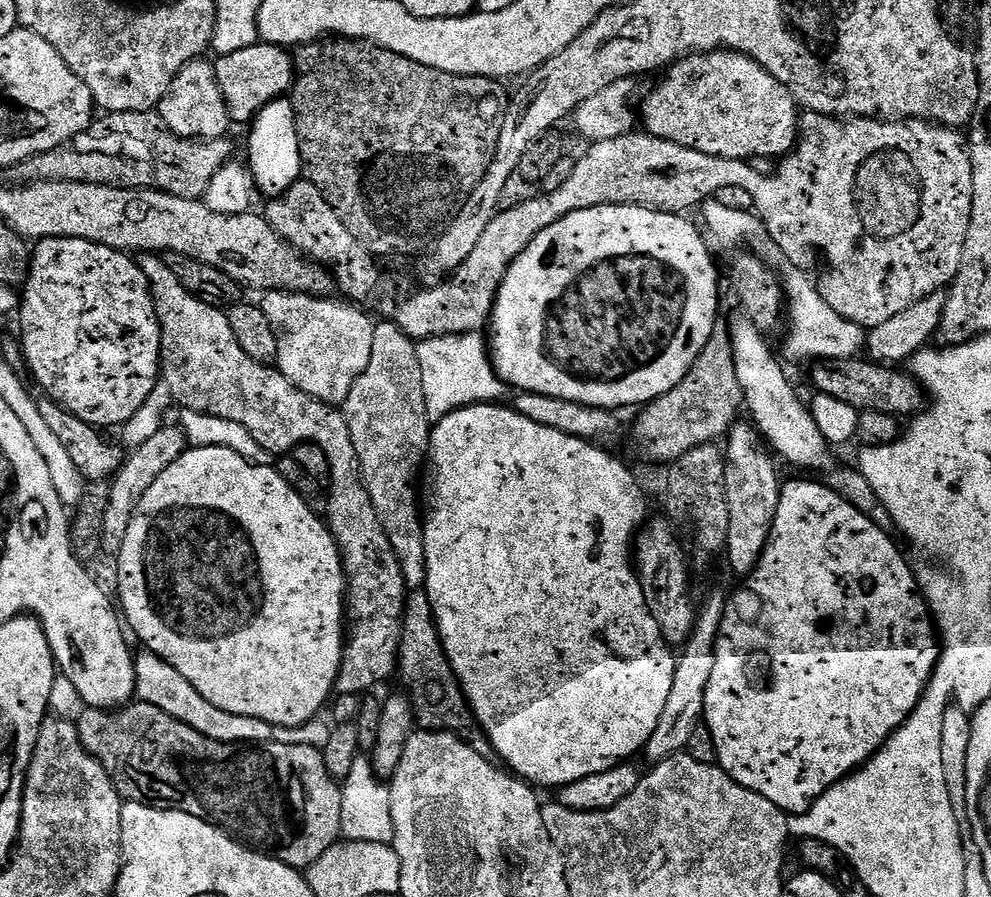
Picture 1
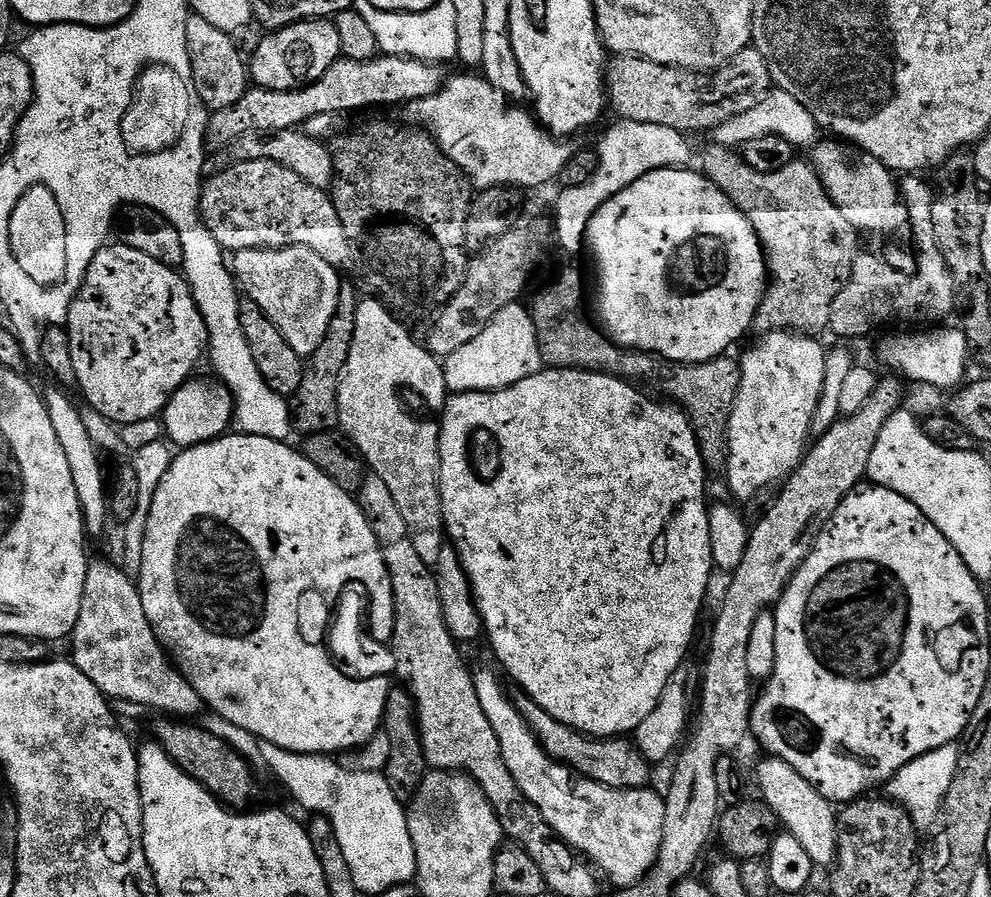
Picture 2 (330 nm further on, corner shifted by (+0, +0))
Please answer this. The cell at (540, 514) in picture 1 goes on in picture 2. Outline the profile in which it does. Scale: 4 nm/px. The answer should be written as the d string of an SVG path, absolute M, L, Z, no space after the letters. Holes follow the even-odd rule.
M545 367L545 368L544 368L544 369L543 369L543 370L541 370L541 371L538 371L538 372L536 372L536 373L534 373L534 375L532 375L532 376L527 376L527 377L526 377L526 378L522 378L522 382L518 382L518 383L517 383L517 384L515 384L515 385L514 385L514 386L510 386L510 387L509 387L509 388L500 388L500 389L498 389L498 391L497 391L497 392L458 392L458 393L455 393L455 394L452 394L452 395L449 395L449 397L448 397L448 399L447 399L447 400L445 400L445 401L444 401L444 410L443 410L443 413L442 413L442 415L441 415L441 417L440 417L440 497L441 497L441 498L442 498L442 514L443 514L443 515L444 515L444 531L445 531L445 533L446 533L446 536L447 536L447 539L448 539L448 540L449 540L449 541L450 541L450 544L451 544L451 547L453 547L453 548L455 548L455 550L456 550L456 553L458 553L458 555L460 555L460 561L461 561L461 562L462 562L462 564L463 564L463 566L464 566L464 569L465 569L465 570L466 570L466 572L467 572L467 574L468 574L468 577L469 577L469 578L470 578L470 582L471 582L471 583L472 583L472 589L473 589L473 590L474 590L474 594L475 594L475 595L476 595L476 605L477 605L477 606L478 606L478 610L479 610L479 611L480 611L480 613L481 613L481 614L482 614L482 622L483 622L483 623L484 623L484 630L485 630L485 633L486 633L486 641L487 641L487 640L488 640L488 644L489 644L489 646L490 646L490 647L492 647L492 652L493 652L493 654L494 654L494 655L496 655L496 660L497 660L497 662L496 662L496 661L495 661L495 663L496 663L496 664L497 664L497 665L499 665L499 667L500 667L500 668L501 668L501 669L503 669L503 671L504 671L504 672L505 672L505 673L506 673L506 676L507 676L507 672L506 672L506 671L508 671L508 676L509 676L509 677L508 677L508 676L507 676L507 679L508 679L508 680L509 680L509 681L511 681L511 680L510 680L510 679L512 679L512 680L513 680L513 681L512 681L512 682L511 682L511 683L512 683L512 684L513 684L513 685L515 685L515 687L517 687L517 688L520 688L520 689L522 689L522 690L523 690L523 691L524 691L524 692L525 692L525 694L527 694L527 695L528 695L528 696L529 696L529 697L530 697L530 698L534 698L534 702L538 702L538 706L542 706L542 710L546 710L546 714L550 714L550 715L552 715L552 716L553 716L553 717L554 717L554 718L558 718L558 722L566 722L566 726L570 726L570 727L571 727L571 728L573 728L573 729L574 729L574 730L578 730L578 731L579 731L579 732L584 732L584 733L585 733L585 734L587 734L587 735L588 735L588 736L594 736L594 737L597 737L597 738L624 738L624 737L627 737L627 736L628 736L628 735L629 735L629 734L632 734L632 733L635 733L635 730L636 730L636 728L637 728L637 727L638 727L638 726L642 726L642 722L646 722L646 718L647 718L647 716L649 716L649 714L650 714L650 713L651 713L651 712L652 712L652 711L654 711L654 706L658 706L658 698L662 698L662 690L666 690L666 686L667 686L667 685L668 685L668 684L670 684L670 683L671 683L671 682L672 682L672 676L673 676L673 675L674 675L674 674L675 674L675 672L678 672L678 671L681 671L681 668L682 668L682 665L683 665L683 664L680 664L680 663L682 663L682 662L683 662L683 660L684 660L684 659L686 659L686 658L687 658L687 656L688 656L688 651L690 651L690 650L691 650L691 648L692 648L692 639L694 639L694 638L695 638L695 636L696 636L696 623L698 623L698 622L699 622L699 620L700 620L700 611L702 611L702 610L703 610L703 608L704 608L704 595L706 595L706 594L707 594L707 592L708 592L708 583L710 583L710 582L711 582L711 580L712 580L712 574L714 574L714 567L713 567L713 563L712 563L712 558L711 558L711 544L710 544L710 518L709 518L709 517L708 517L708 512L709 512L709 509L710 509L710 501L709 501L709 502L708 502L708 484L707 484L707 480L708 480L708 479L710 479L710 476L709 476L709 473L708 473L708 472L707 472L707 471L704 471L704 470L702 470L702 457L701 457L701 454L700 454L700 443L698 443L698 441L697 441L697 440L695 440L695 439L694 439L694 433L693 433L693 431L692 431L692 424L691 424L691 423L690 423L690 422L689 422L689 420L688 420L688 414L687 414L687 412L685 412L685 411L684 411L684 409L683 409L683 408L681 408L681 407L679 407L679 406L677 406L677 405L676 405L676 404L675 404L675 403L672 403L672 402L661 402L661 401L660 401L660 400L659 400L659 399L656 399L656 400L657 400L657 401L656 401L656 400L651 400L651 398L650 398L650 397L648 397L648 396L647 396L647 394L646 394L646 393L644 393L644 392L643 392L643 390L642 390L642 389L640 389L640 388L643 388L643 387L640 387L640 386L637 386L637 385L636 385L636 384L635 384L635 383L632 383L632 382L629 382L629 381L627 381L627 380L620 380L620 379L618 379L618 377L617 377L617 376L610 376L610 375L608 375L608 373L607 373L607 372L583 372L583 371L582 371L582 370L581 370L581 368L562 368L562 369L559 369L559 368L549 368L549 367ZM475 432L489 432L489 434L490 434L490 435L492 435L492 436L493 436L493 438L494 438L494 439L496 439L496 444L497 444L497 446L498 446L498 447L500 447L500 469L498 469L498 470L497 470L497 472L496 472L496 477L494 477L494 478L493 478L493 480L488 480L488 481L484 481L484 480L479 480L479 478L478 478L478 477L476 477L476 472L475 472L475 470L474 470L474 469L472 469L472 460L471 460L471 458L470 458L470 457L468 457L468 443L470 443L470 442L471 442L471 440L472 440L472 435L474 435L474 434L475 434ZM663 536L664 536L664 540L665 540L665 542L666 542L666 543L668 543L668 553L666 553L666 554L665 554L665 556L664 556L664 564L659 564L659 562L658 562L658 561L656 561L656 543L658 543L658 542L659 542L659 540L660 540L660 539L662 539L662 538L663 538Z

